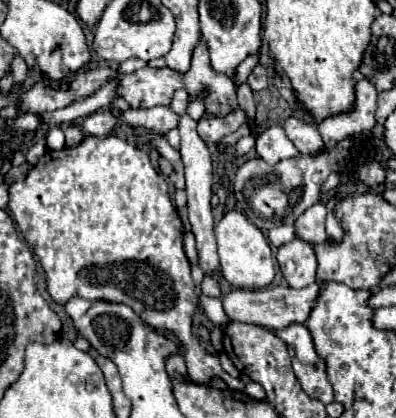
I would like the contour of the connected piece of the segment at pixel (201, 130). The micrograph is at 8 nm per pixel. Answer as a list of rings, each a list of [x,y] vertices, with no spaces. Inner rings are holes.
[[[238,109],[224,118],[201,118],[197,132],[204,142],[217,144],[224,136],[235,132],[245,121],[246,114]]]

